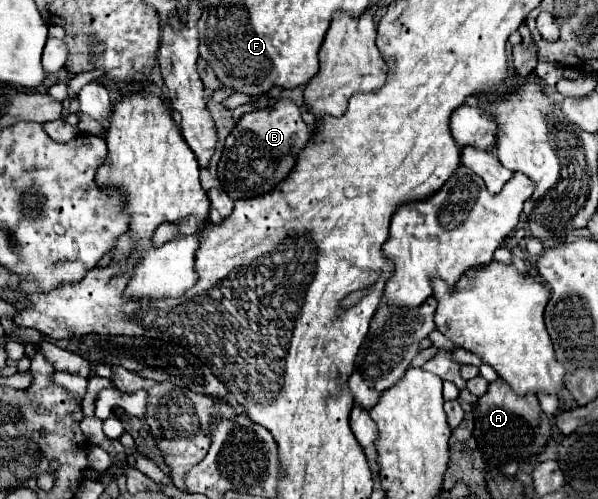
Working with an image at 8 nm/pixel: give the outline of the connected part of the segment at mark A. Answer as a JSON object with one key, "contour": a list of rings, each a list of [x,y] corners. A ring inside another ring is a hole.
{"contour":[[[505,380],[489,382],[487,392],[479,398],[477,404],[477,418],[475,418],[475,432],[473,432],[483,460],[489,468],[501,468],[507,462],[515,460],[519,464],[527,464],[537,458],[547,440],[551,438],[551,424],[545,412],[541,410],[537,396],[515,396]]]}

